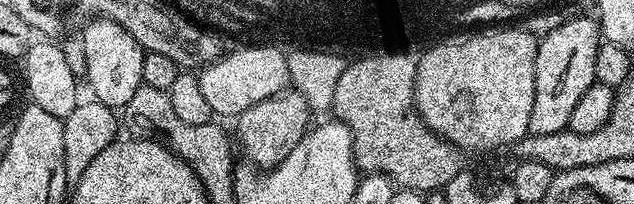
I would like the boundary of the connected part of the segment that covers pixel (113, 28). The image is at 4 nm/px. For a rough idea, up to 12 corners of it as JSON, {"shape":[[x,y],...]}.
{"shape":[[108,17],[82,33],[91,97],[123,108],[142,85],[143,46]]}

